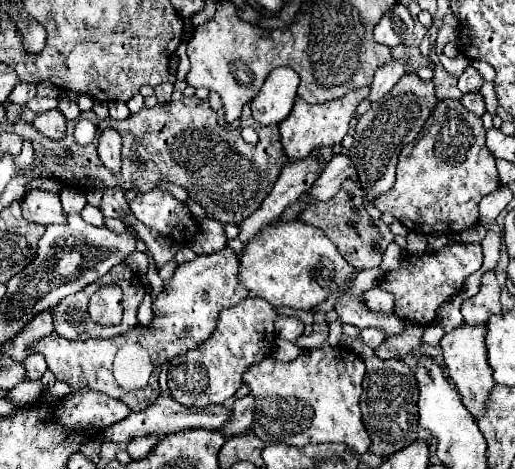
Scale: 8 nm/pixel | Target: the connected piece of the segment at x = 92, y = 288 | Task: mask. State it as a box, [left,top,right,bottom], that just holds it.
[53,281,127,341]

